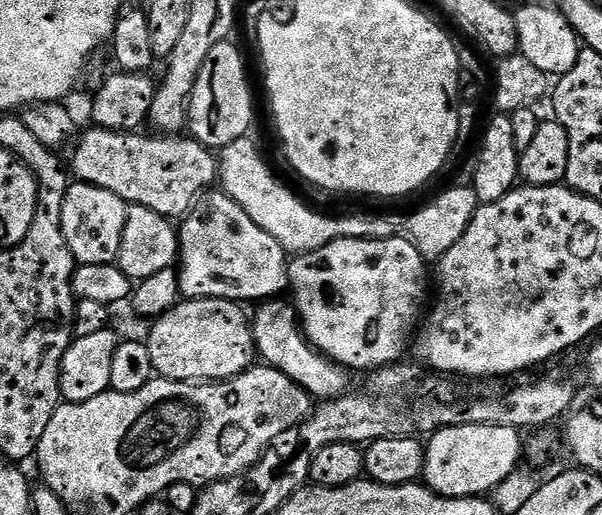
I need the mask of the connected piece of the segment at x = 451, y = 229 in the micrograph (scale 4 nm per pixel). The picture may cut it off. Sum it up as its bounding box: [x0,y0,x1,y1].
[218,137,481,260]

